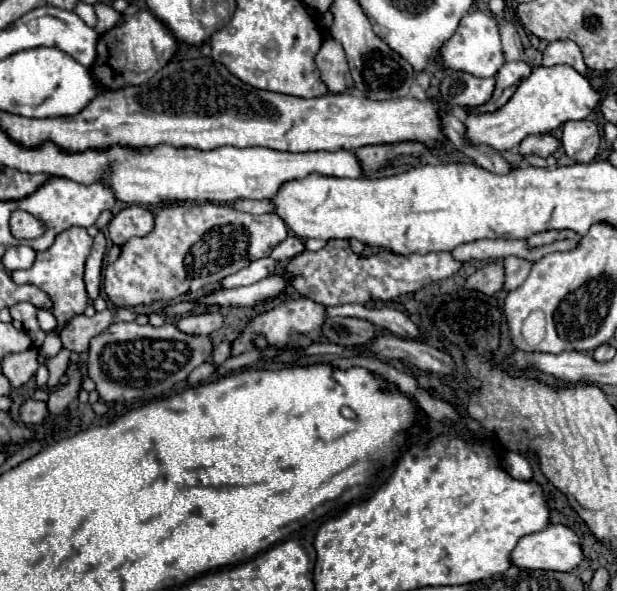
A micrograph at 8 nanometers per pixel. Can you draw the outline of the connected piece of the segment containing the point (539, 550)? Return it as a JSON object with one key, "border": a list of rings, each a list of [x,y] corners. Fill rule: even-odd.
{"border":[[[550,524],[540,532],[522,536],[512,550],[510,560],[514,566],[526,570],[570,572],[582,562],[580,540],[570,528]]]}

